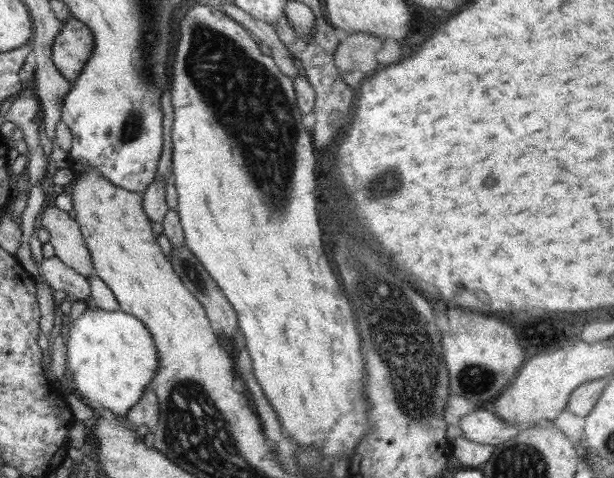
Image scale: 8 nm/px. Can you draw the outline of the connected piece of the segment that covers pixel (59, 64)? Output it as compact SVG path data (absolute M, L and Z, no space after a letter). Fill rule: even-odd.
M69 16L52 43L51 57L56 68L72 83L80 76L92 53L94 53L92 31L77 18Z

